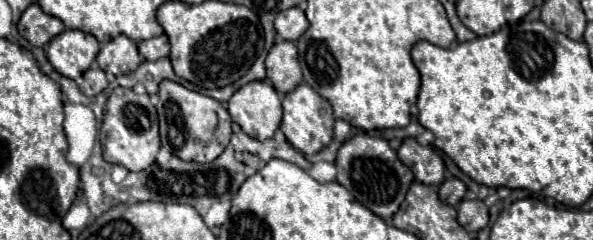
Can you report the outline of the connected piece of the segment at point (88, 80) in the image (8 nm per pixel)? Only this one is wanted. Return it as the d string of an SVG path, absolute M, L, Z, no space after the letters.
M94 65L82 75L78 85L86 97L92 97L92 95L98 95L100 91L104 91L108 87L108 79L106 79L106 73Z

